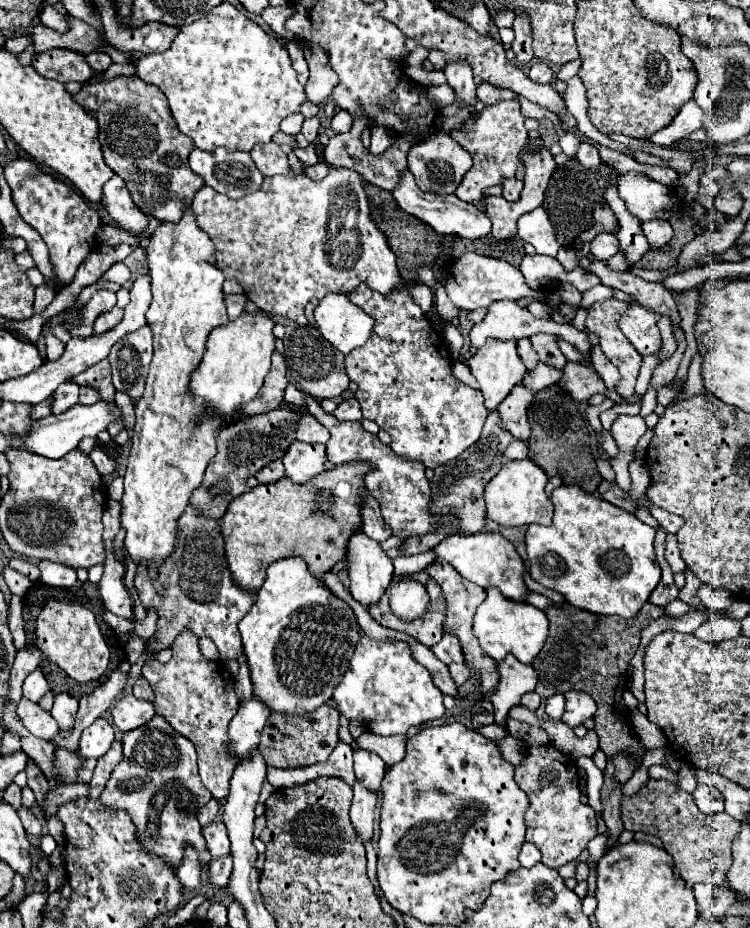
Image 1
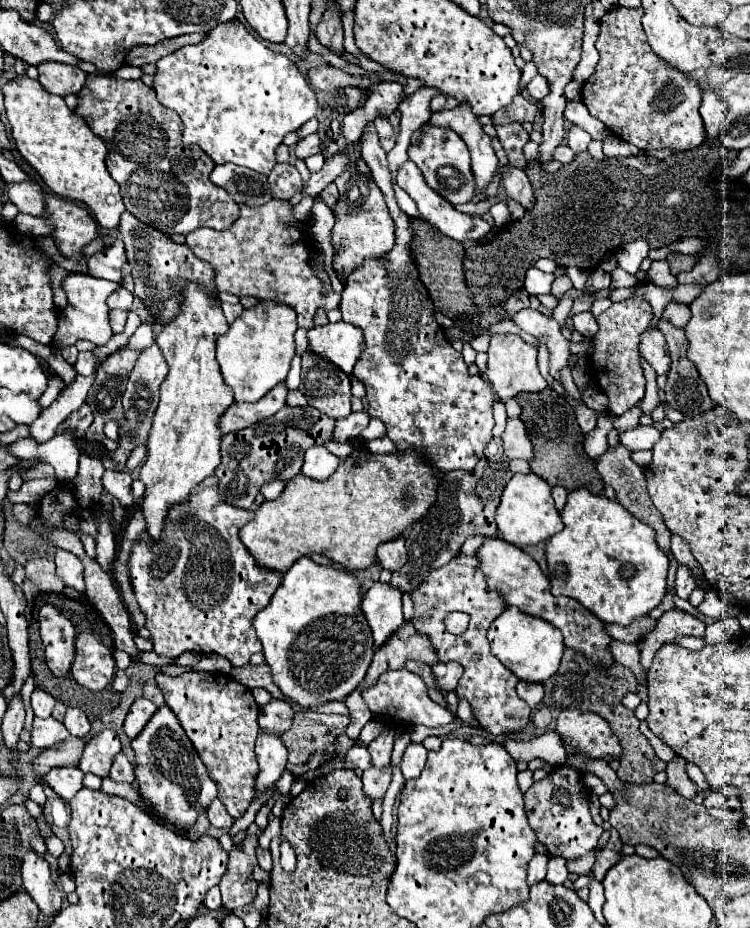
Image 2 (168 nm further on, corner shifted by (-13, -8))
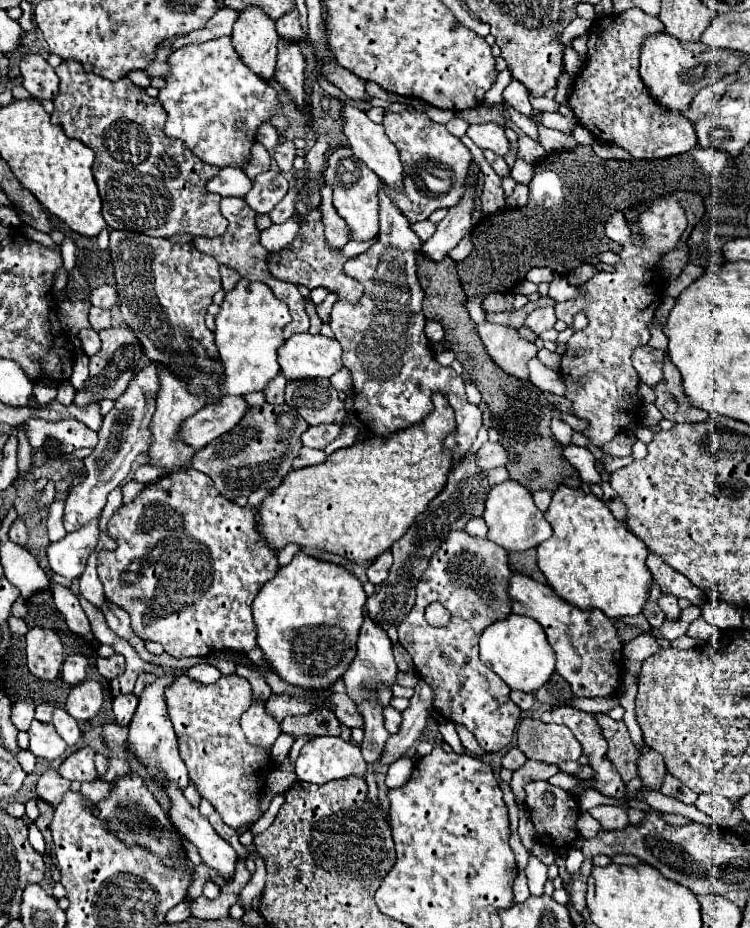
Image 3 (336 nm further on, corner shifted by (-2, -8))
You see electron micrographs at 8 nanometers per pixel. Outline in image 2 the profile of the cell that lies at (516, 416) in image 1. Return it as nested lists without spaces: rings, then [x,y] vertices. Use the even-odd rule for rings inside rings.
[[[513,418],[507,422],[507,428],[501,436],[505,454],[509,458],[521,458],[521,460],[531,460],[533,458],[533,446],[527,438],[525,424],[519,418]]]

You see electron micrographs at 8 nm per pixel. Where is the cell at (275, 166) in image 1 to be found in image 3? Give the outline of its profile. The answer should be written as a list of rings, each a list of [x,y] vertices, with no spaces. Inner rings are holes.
[[[268,170],[268,172],[262,172],[258,174],[254,180],[252,180],[252,190],[244,196],[244,200],[248,202],[248,206],[252,210],[256,210],[258,214],[264,214],[264,212],[270,212],[288,192],[290,184],[286,180],[284,174],[280,172],[274,172],[274,170]]]

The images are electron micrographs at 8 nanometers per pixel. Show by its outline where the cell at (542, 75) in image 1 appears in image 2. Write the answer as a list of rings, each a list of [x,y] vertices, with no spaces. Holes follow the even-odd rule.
[[[539,74],[527,84],[527,92],[529,92],[529,98],[533,102],[539,102],[541,98],[545,98],[545,94],[549,92],[549,84],[545,82],[545,78],[541,78]]]

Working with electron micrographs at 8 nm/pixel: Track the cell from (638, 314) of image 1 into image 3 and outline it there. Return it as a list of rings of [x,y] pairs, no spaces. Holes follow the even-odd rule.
[[[638,346],[632,354],[632,364],[640,376],[642,382],[646,382],[648,386],[658,384],[658,380],[662,380],[662,358],[664,352],[652,346]]]

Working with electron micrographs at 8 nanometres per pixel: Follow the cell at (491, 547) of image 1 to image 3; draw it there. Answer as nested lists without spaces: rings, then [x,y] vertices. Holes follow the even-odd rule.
[[[518,570],[512,572],[508,594],[514,614],[530,616],[544,628],[556,654],[556,670],[570,682],[574,694],[588,698],[616,694],[614,690],[620,686],[622,672],[622,642],[616,638],[614,646],[616,626],[604,618],[600,610],[580,610],[558,598],[550,586],[526,578],[526,574],[518,574]]]

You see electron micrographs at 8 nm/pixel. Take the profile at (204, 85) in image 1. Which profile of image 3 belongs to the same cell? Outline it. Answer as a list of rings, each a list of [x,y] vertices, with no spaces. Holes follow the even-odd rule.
[[[232,36],[178,48],[170,54],[168,62],[170,74],[164,76],[166,86],[160,88],[158,94],[168,114],[164,126],[166,136],[180,138],[194,156],[210,166],[236,166],[244,170],[252,158],[250,150],[256,142],[258,126],[284,112],[276,86],[258,78],[242,58],[238,58]]]

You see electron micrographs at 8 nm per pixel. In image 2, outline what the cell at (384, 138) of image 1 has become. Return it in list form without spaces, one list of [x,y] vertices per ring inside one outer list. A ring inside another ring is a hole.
[[[379,114],[379,116],[373,120],[373,124],[375,124],[375,128],[377,128],[377,132],[379,132],[381,138],[387,138],[387,136],[393,134],[393,126],[389,124],[387,116],[381,116],[381,114]]]

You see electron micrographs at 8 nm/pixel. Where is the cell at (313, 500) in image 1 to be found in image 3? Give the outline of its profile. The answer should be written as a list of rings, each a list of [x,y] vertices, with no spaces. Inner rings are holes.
[[[434,394],[434,412],[420,424],[394,432],[390,438],[374,436],[350,448],[336,450],[322,464],[290,470],[282,484],[270,492],[270,496],[258,508],[256,528],[274,550],[282,550],[286,544],[298,544],[312,550],[326,550],[354,564],[366,564],[378,558],[378,554],[390,550],[390,546],[404,536],[414,518],[422,514],[432,498],[446,484],[452,468],[452,456],[444,448],[444,438],[454,432],[454,412],[442,394]]]

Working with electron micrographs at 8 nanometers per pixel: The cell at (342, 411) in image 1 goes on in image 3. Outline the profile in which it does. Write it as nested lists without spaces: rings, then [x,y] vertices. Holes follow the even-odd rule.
[[[318,424],[318,426],[310,426],[304,434],[302,434],[302,444],[308,448],[316,448],[322,450],[324,446],[328,446],[332,440],[338,438],[338,434],[344,430],[344,424]]]

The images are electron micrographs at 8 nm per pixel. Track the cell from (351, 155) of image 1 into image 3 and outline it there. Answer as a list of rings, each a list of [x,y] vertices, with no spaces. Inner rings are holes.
[[[290,188],[288,194],[284,196],[284,200],[278,202],[278,204],[274,206],[274,210],[270,212],[272,222],[274,222],[274,224],[286,222],[286,220],[296,212],[296,208],[294,208],[294,206],[296,206],[296,200],[298,200],[298,190],[296,190],[296,188]]]

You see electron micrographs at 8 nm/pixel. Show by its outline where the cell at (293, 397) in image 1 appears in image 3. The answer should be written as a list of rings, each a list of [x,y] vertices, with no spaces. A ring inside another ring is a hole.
[[[278,374],[268,386],[266,386],[266,400],[270,404],[282,404],[284,402],[284,386],[286,386],[286,378],[284,374]]]

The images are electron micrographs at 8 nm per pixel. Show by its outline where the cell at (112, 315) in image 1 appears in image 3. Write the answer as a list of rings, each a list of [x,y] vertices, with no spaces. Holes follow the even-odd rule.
[[[90,308],[90,326],[100,332],[100,330],[106,330],[112,326],[110,322],[110,310],[104,310],[104,308]]]

